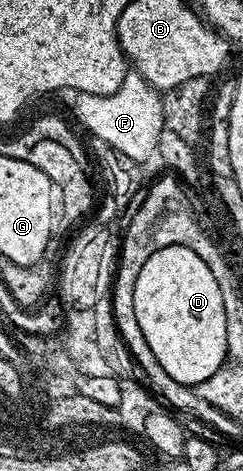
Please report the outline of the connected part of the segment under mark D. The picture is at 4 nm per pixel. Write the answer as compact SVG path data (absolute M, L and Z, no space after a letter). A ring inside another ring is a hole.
M167 245L159 247L141 267L137 275L137 283L133 291L133 311L137 311L137 327L141 335L145 335L145 343L149 343L149 353L161 367L165 367L180 387L194 387L209 375L216 373L227 358L227 323L225 303L221 299L221 287L215 278L216 270L205 267L205 259L195 253L191 245Z

